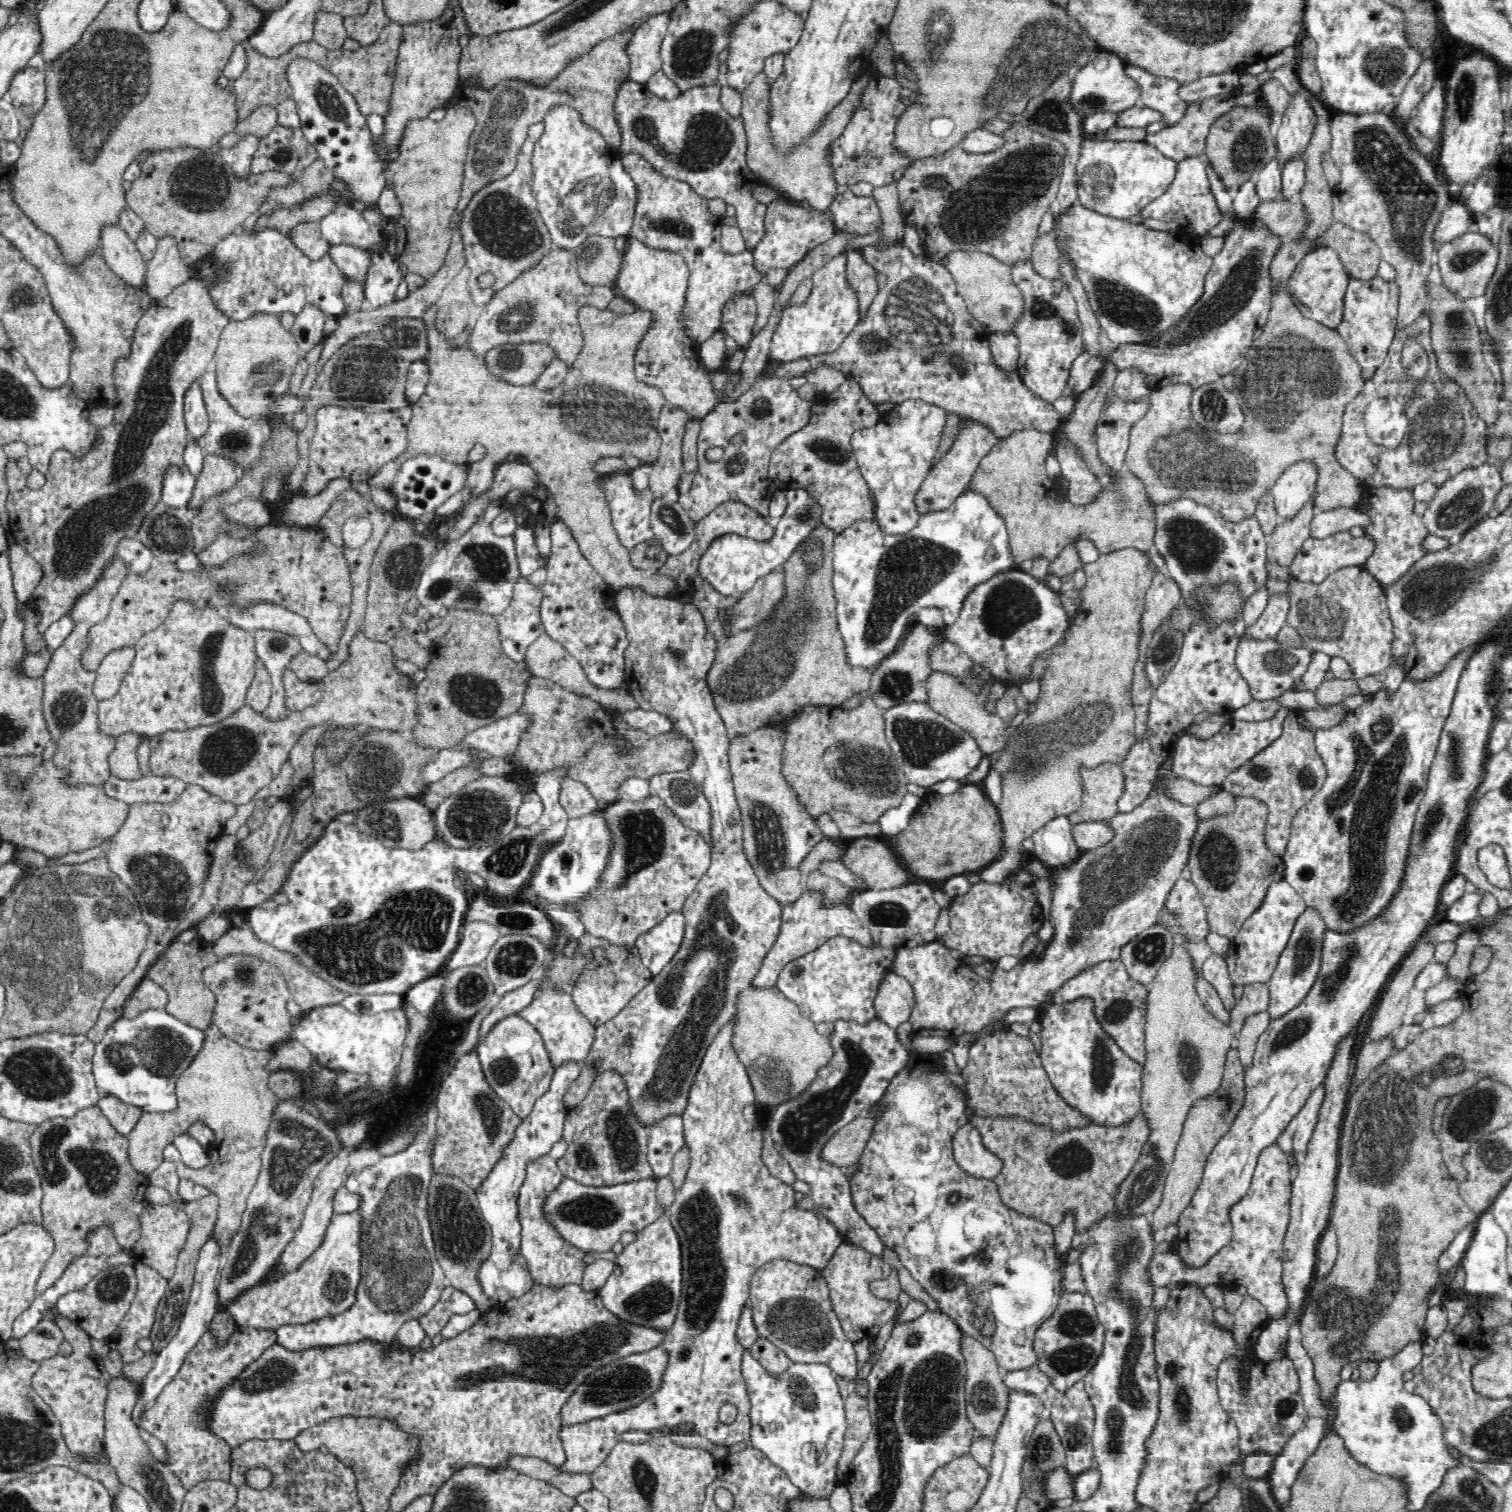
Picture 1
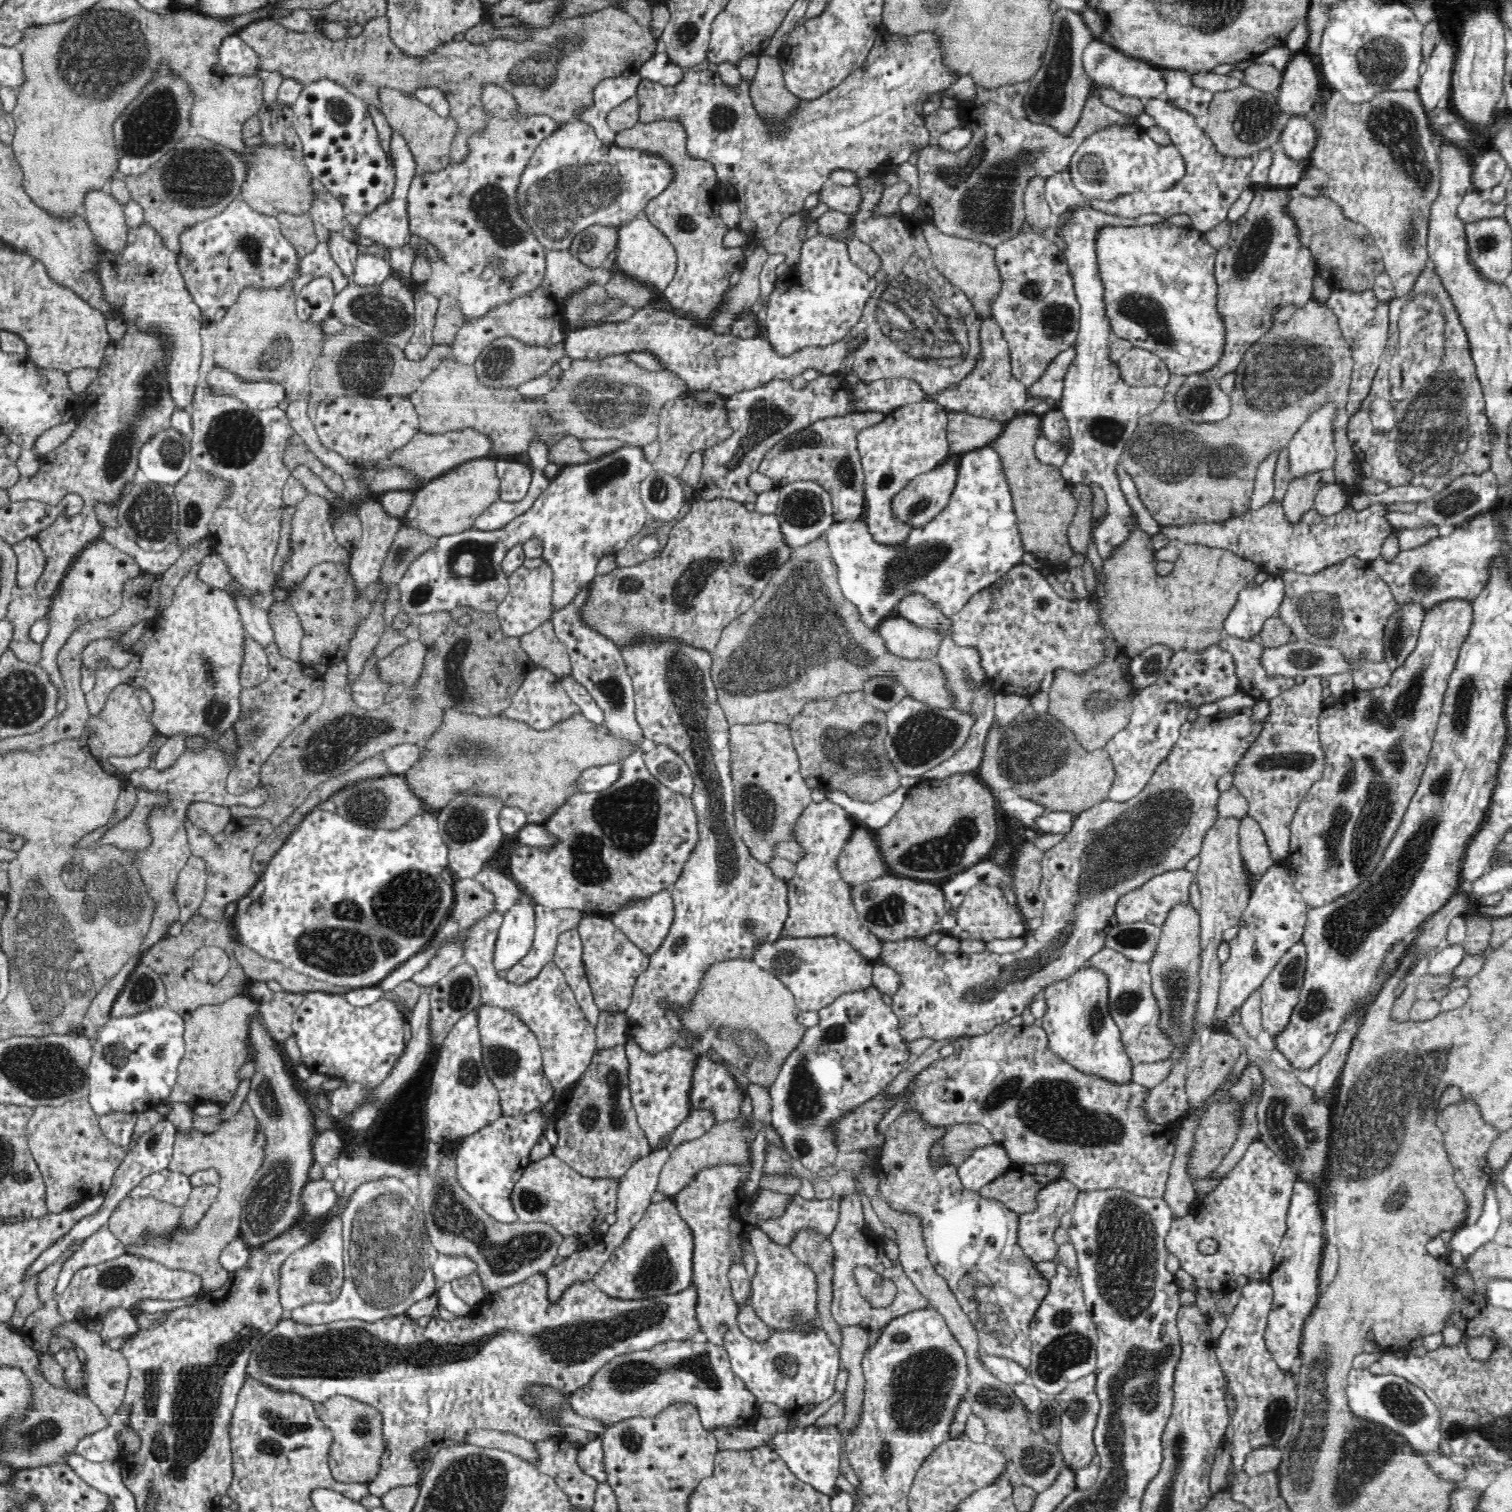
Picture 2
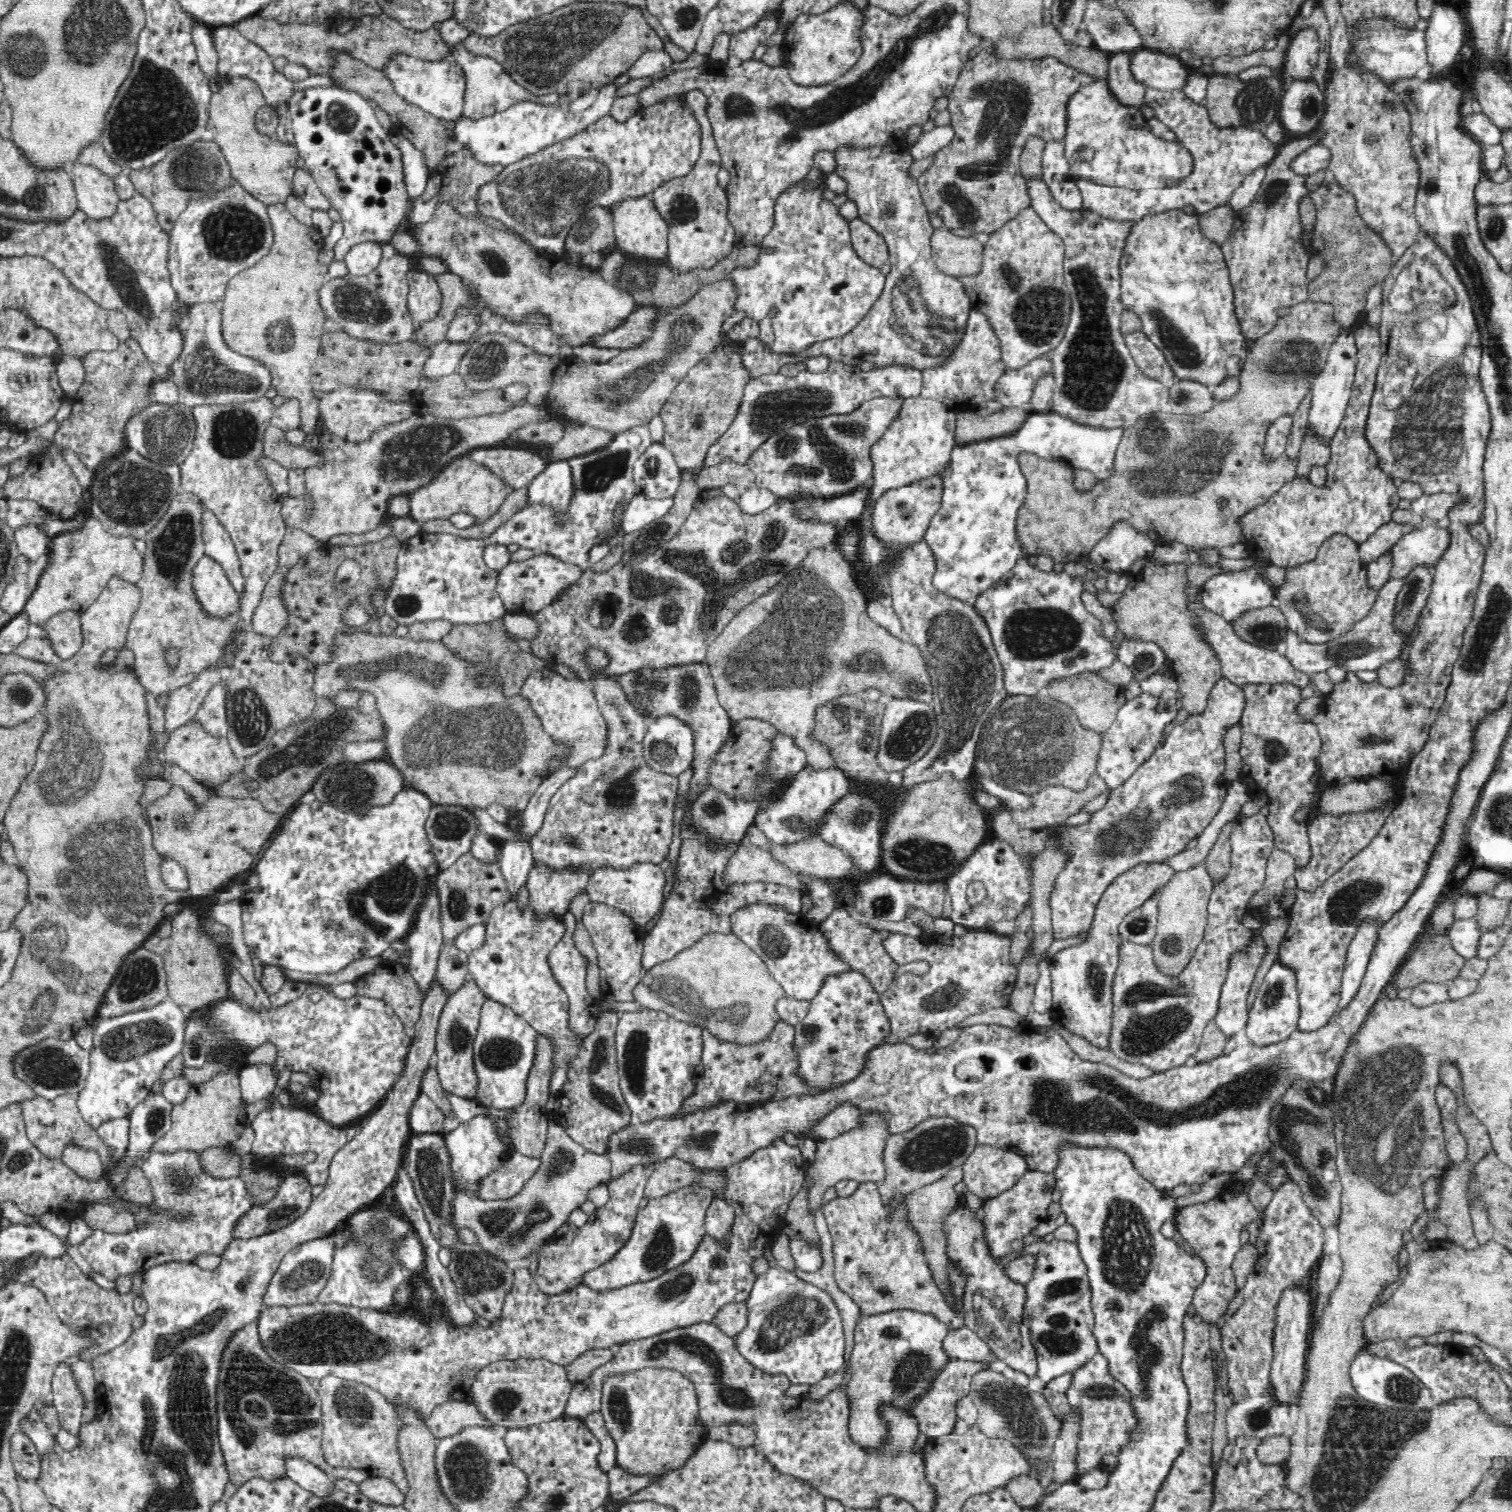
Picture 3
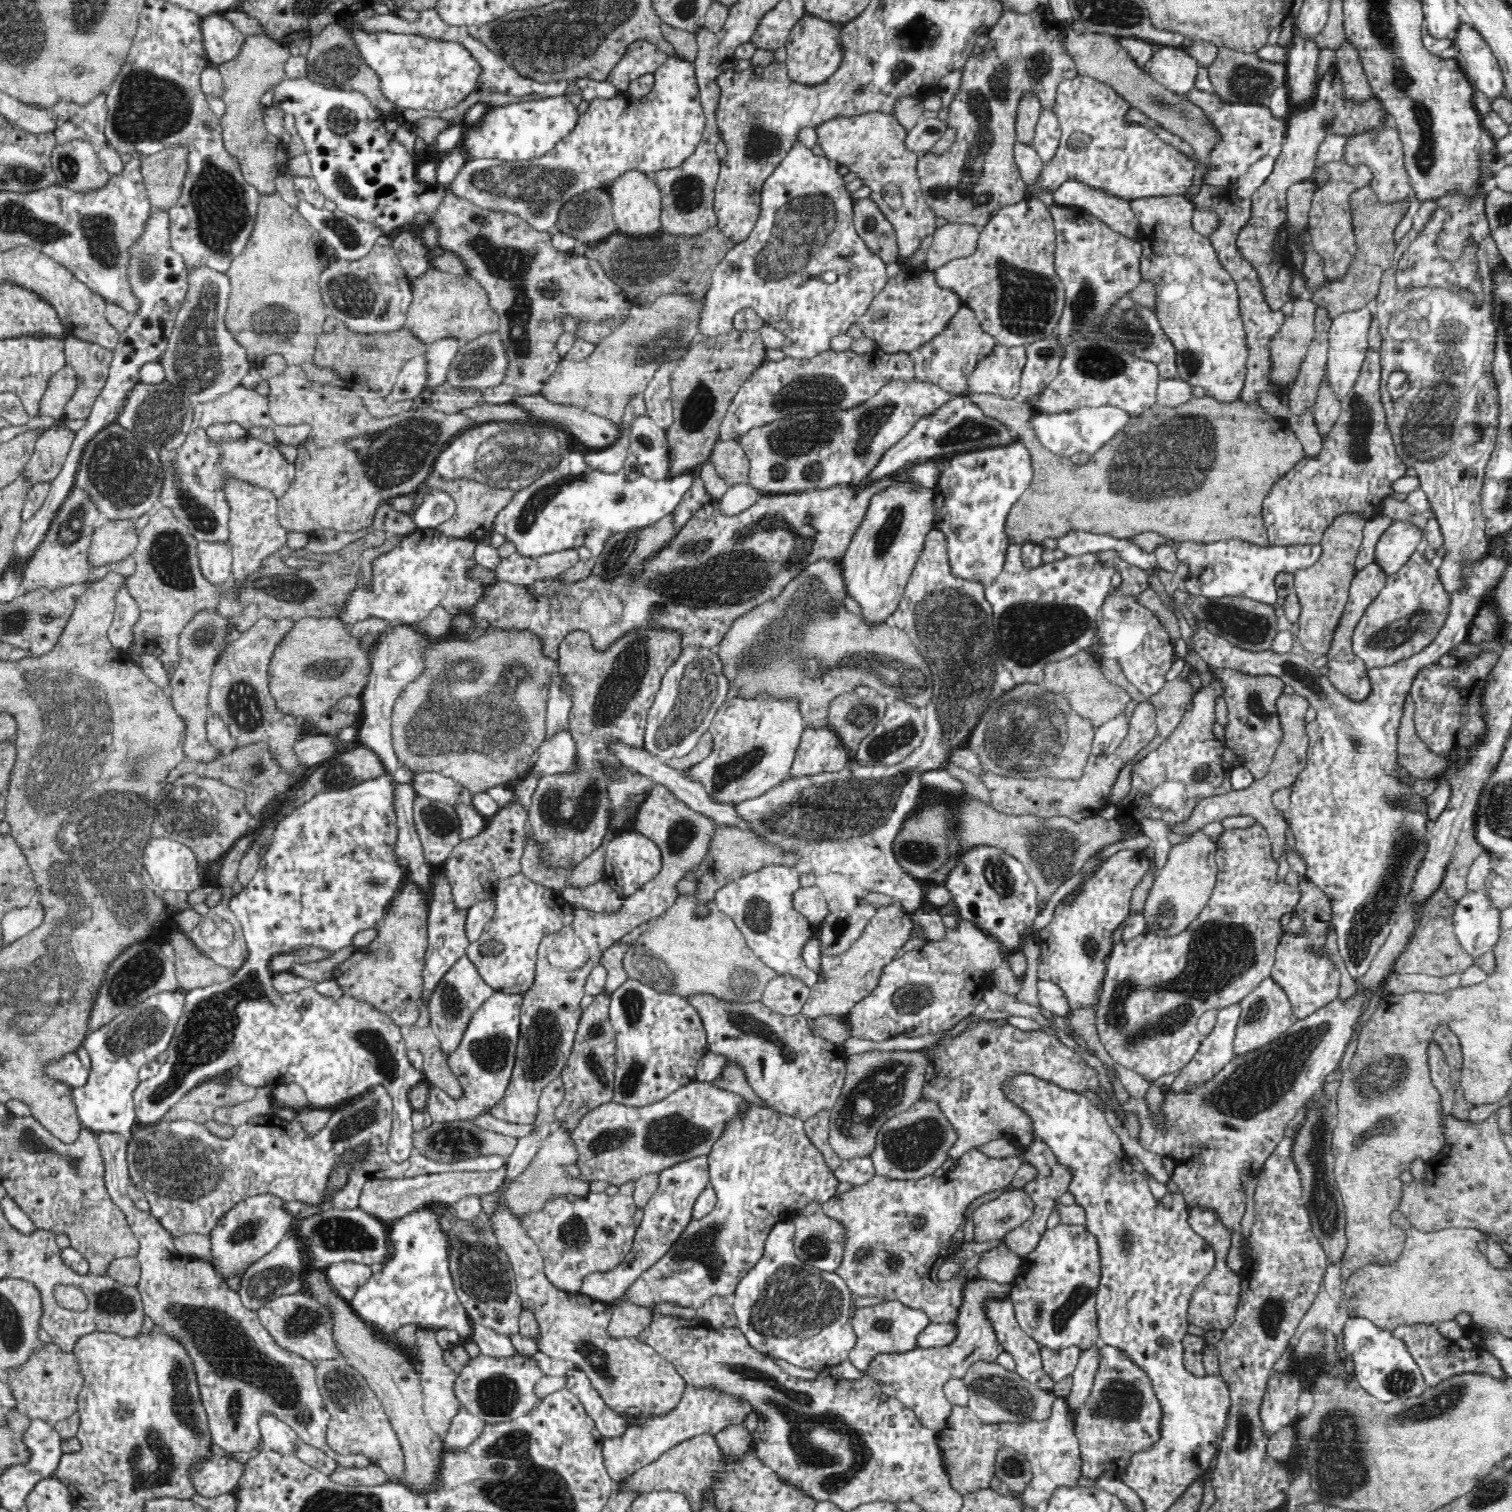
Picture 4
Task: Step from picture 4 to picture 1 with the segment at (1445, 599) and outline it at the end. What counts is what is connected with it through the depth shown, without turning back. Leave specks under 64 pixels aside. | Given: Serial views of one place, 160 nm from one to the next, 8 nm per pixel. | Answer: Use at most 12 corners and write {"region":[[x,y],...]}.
{"region":[[1239,638],[1236,663],[1253,700],[1276,699],[1312,649]]}

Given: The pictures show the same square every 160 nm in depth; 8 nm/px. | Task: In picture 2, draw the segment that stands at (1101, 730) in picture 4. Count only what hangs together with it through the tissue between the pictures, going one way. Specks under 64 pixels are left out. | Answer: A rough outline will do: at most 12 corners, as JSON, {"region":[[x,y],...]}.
{"region":[[1177,650],[1105,744],[1109,800],[1143,792],[1190,710],[1238,692],[1230,651]]}

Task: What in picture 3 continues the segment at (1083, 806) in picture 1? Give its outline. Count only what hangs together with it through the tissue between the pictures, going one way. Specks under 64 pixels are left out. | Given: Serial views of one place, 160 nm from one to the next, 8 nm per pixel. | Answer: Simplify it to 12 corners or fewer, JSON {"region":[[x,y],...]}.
{"region":[[1046,694],[990,712],[974,771],[1081,792],[1100,738]]}

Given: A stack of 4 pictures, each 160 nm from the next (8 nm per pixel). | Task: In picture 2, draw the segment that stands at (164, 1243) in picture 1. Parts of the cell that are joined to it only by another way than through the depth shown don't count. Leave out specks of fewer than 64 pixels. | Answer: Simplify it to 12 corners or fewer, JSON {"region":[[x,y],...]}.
{"region":[[152,1196],[122,1198],[109,1220],[125,1247],[142,1232],[168,1238],[181,1207]]}

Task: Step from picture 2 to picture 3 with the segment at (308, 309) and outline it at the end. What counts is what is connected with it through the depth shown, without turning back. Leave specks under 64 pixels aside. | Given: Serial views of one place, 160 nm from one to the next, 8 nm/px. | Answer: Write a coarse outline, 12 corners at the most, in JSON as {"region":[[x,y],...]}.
{"region":[[368,99],[287,102],[305,170],[343,236],[384,243],[412,212],[401,149]]}

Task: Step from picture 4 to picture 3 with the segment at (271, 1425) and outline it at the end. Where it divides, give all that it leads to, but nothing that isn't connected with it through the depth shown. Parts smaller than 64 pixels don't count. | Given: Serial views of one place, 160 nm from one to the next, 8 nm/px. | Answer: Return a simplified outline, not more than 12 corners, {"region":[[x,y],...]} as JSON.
{"region":[[286,1456],[286,1475],[320,1497],[333,1479],[314,1463]]}

